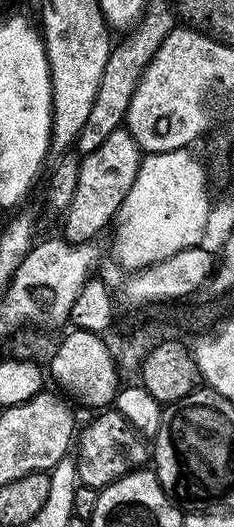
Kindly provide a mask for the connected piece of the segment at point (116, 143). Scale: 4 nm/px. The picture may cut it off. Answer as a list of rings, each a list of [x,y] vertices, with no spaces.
[[[124,126],[115,129],[115,133],[111,133],[111,137],[103,141],[103,145],[99,145],[99,149],[81,155],[75,197],[63,216],[64,238],[70,243],[88,243],[96,240],[96,235],[116,220],[117,211],[123,205],[127,193],[131,193],[131,185],[135,185],[142,158],[141,147]]]

